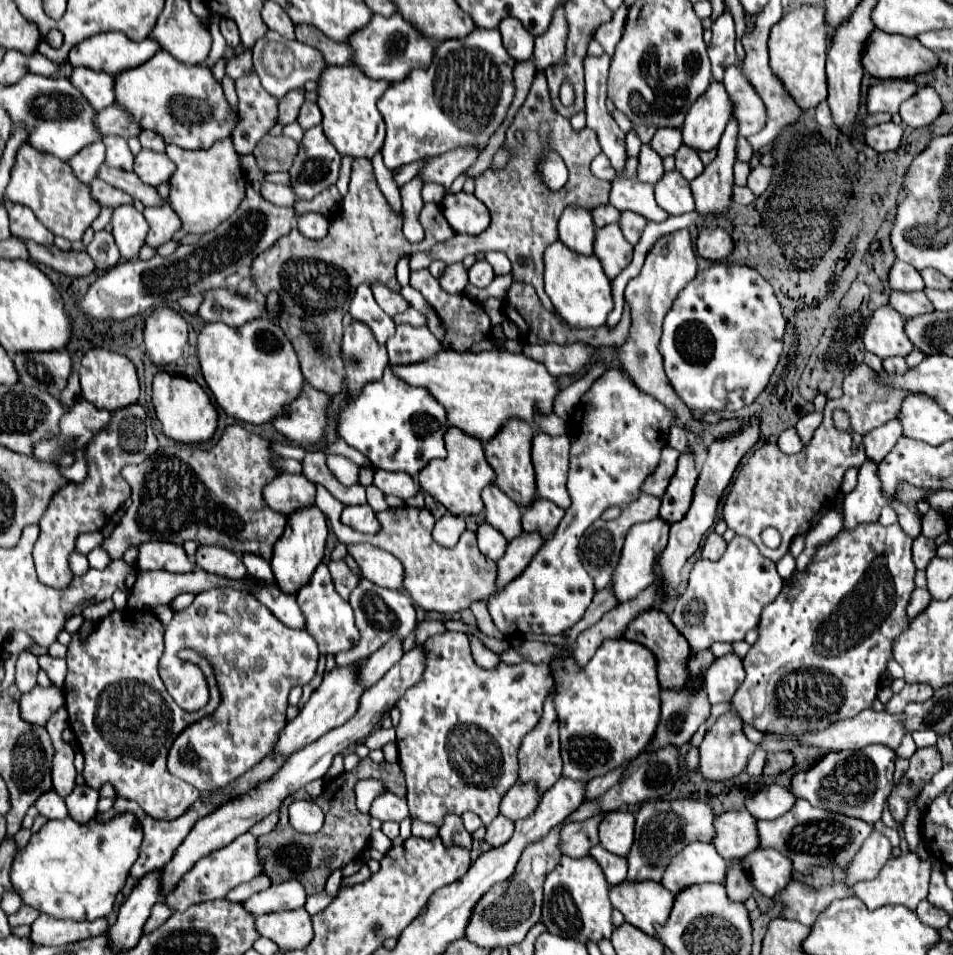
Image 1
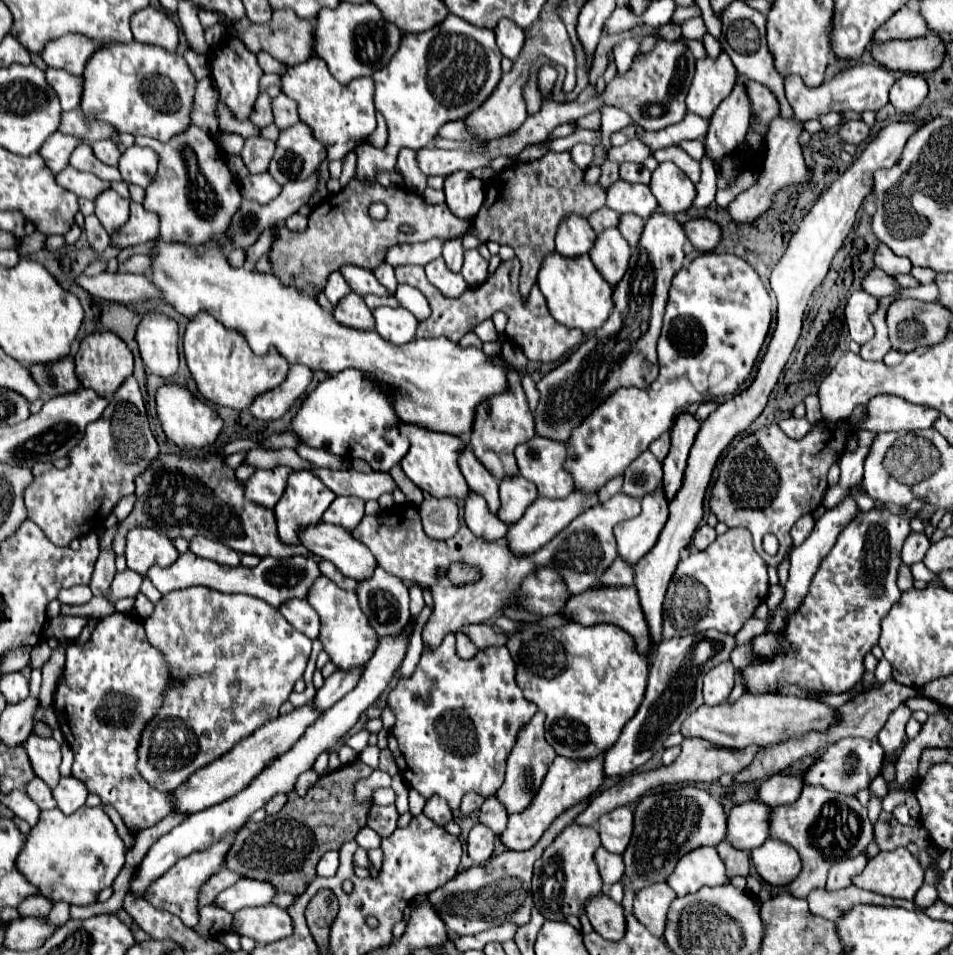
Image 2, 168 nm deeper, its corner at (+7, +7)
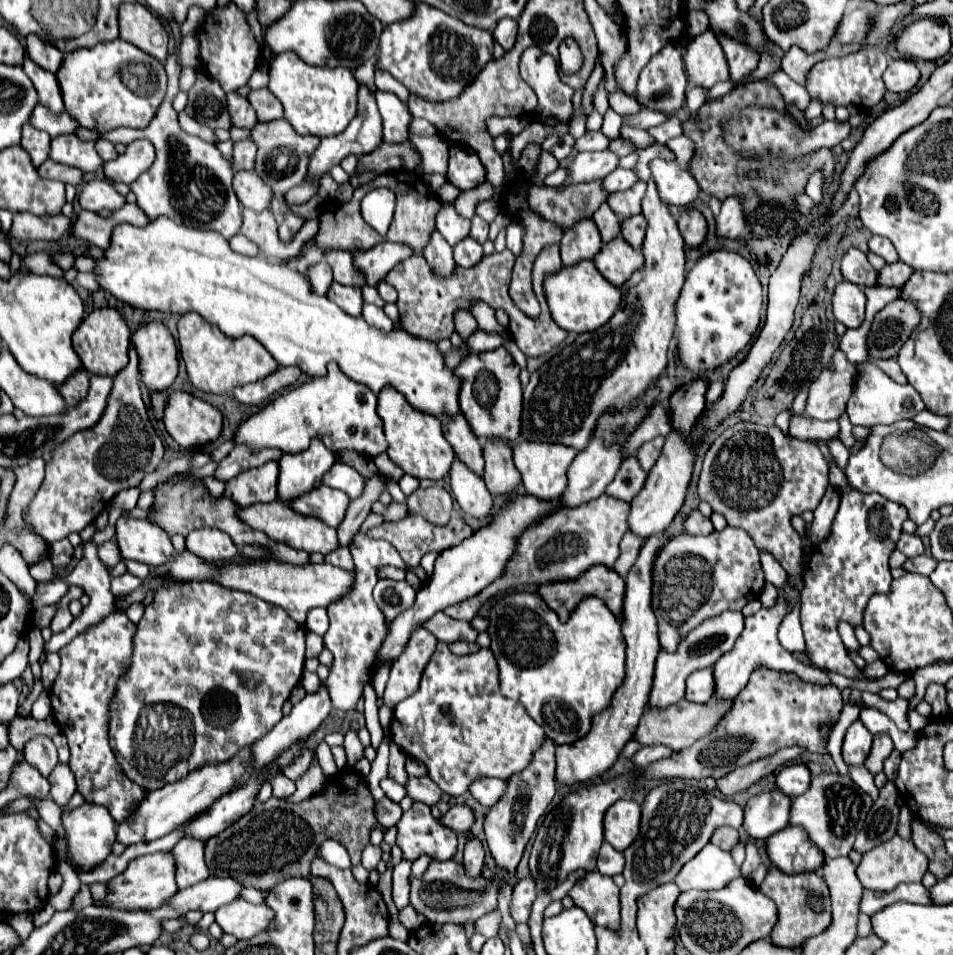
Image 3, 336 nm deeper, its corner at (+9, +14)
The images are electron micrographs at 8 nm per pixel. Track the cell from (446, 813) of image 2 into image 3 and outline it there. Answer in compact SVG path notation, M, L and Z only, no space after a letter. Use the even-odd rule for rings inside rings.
M424 776L424 778L408 778L408 784L404 788L406 788L408 796L414 802L424 802L428 806L438 804L438 800L442 796L440 788L428 776Z

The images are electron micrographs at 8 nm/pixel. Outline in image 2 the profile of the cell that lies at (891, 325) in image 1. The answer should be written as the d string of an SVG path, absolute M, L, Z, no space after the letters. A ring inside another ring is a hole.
M856 291L850 295L844 315L850 337L860 345L868 343L874 337L874 325L870 321L872 313L876 313L876 299L872 295L866 291Z

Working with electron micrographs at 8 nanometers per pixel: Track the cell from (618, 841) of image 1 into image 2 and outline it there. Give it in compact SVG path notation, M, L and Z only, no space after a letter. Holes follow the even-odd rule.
M618 807L598 821L598 833L602 847L612 853L624 853L632 835L632 809Z

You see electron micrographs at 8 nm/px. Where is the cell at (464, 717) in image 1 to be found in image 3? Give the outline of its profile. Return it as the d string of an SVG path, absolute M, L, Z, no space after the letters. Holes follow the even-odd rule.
M448 644L436 646L436 652L424 668L418 692L396 704L390 734L408 756L426 764L428 776L450 796L462 796L472 780L486 776L508 778L522 772L546 740L544 730L526 714L524 706L500 694L498 664L490 648L482 648L468 656L456 656L448 650Z

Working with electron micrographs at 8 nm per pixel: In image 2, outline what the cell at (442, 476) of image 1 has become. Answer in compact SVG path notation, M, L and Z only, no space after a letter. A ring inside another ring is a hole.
M402 423L400 431L402 431L402 435L406 435L410 439L410 451L408 451L406 459L402 459L402 463L400 463L404 473L422 491L428 491L436 499L444 499L444 497L466 499L466 495L470 493L470 487L464 481L460 467L458 467L458 457L460 457L460 451L466 447L466 443L456 435L438 433L438 431L432 431L432 429L424 429L420 425Z

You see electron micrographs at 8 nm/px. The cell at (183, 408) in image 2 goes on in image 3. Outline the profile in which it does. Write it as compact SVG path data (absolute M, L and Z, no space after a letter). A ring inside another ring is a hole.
M176 392L170 396L164 410L164 424L168 434L182 448L192 448L218 440L222 432L222 414L216 406L192 394Z

